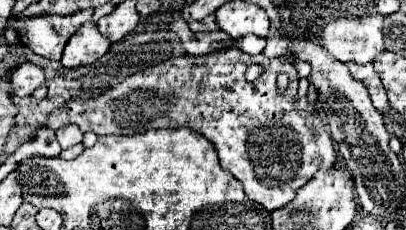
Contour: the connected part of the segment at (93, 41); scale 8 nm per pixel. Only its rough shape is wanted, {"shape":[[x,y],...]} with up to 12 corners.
{"shape":[[84,23],[66,43],[64,67],[90,65],[110,47],[96,23]]}

